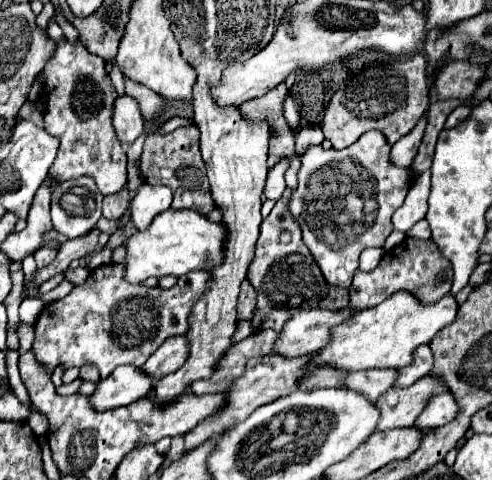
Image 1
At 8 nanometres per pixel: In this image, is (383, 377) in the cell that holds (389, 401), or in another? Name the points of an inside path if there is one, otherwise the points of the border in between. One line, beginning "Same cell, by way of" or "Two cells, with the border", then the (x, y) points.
Two cells, with the border (375, 403), (376, 400), (378, 400), (378, 398), (382, 394), (384, 394), (384, 392), (387, 392), (389, 389), (392, 389), (393, 387)

